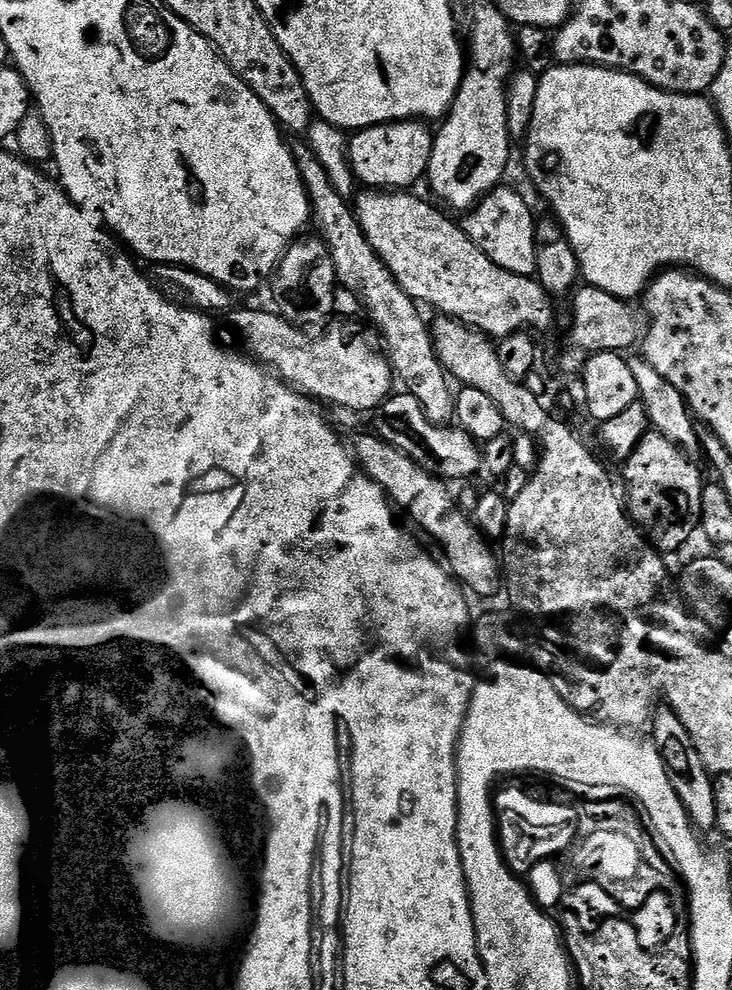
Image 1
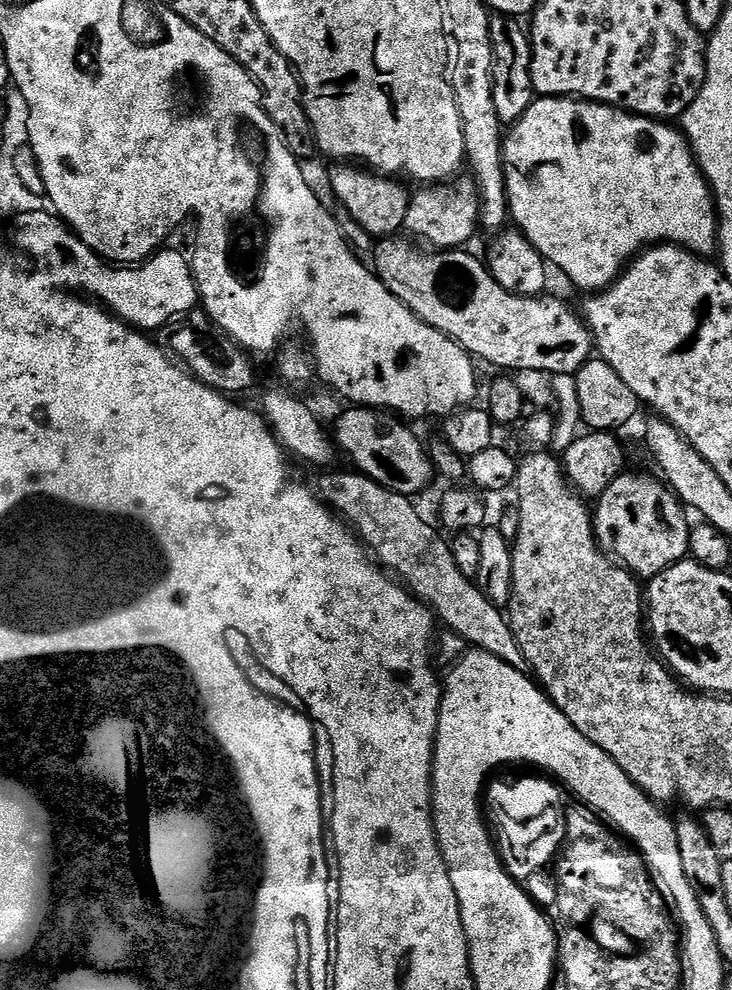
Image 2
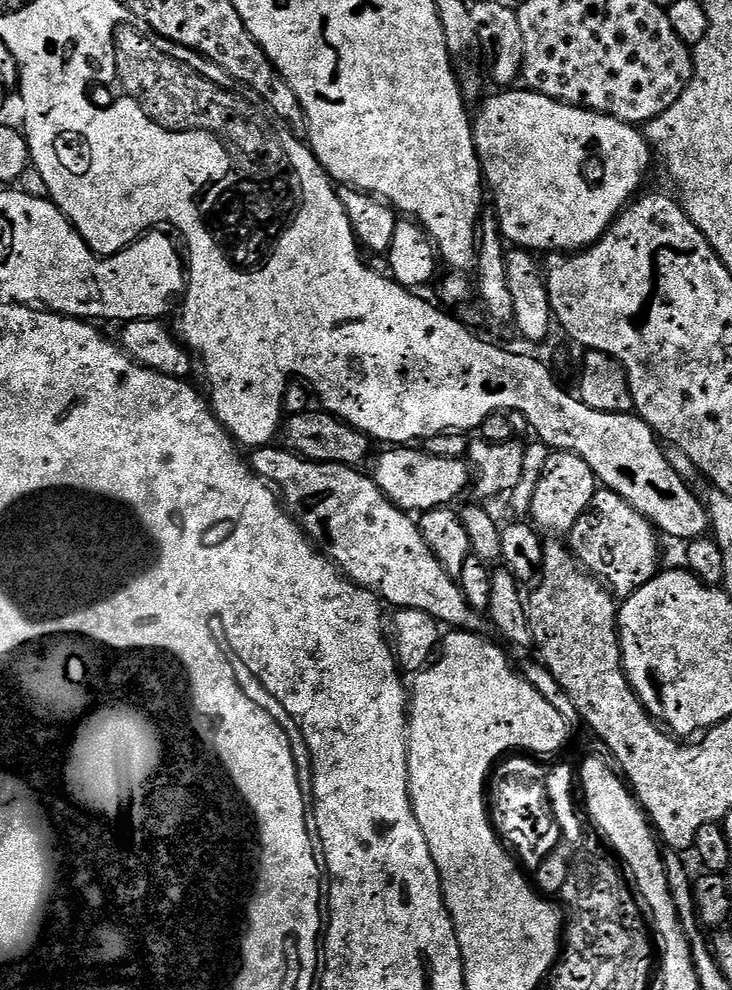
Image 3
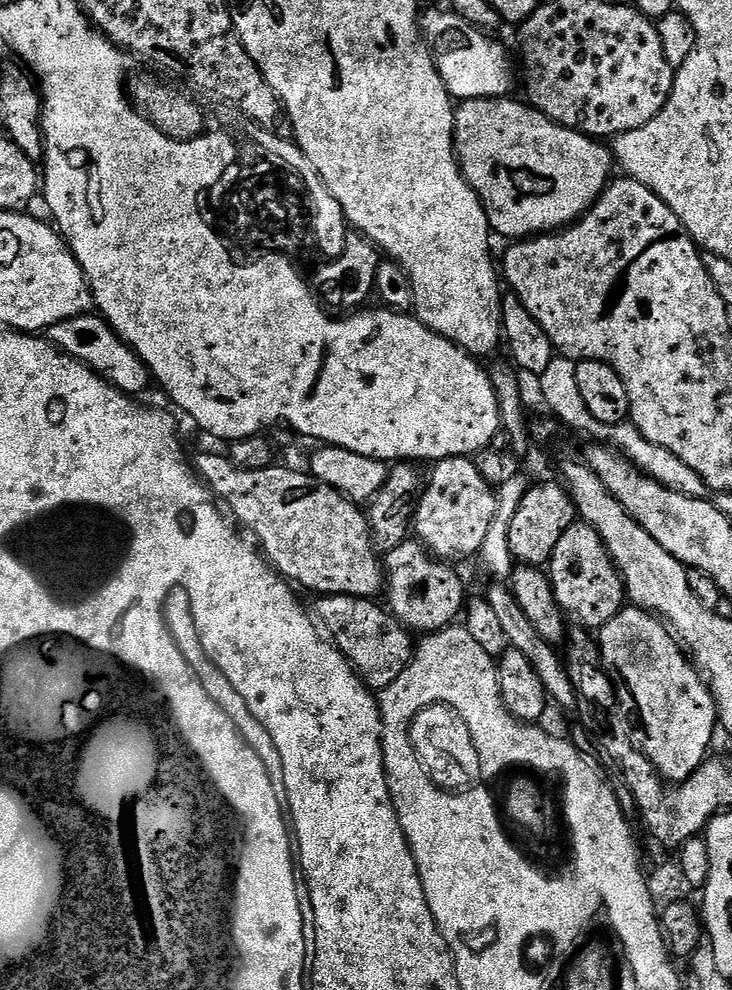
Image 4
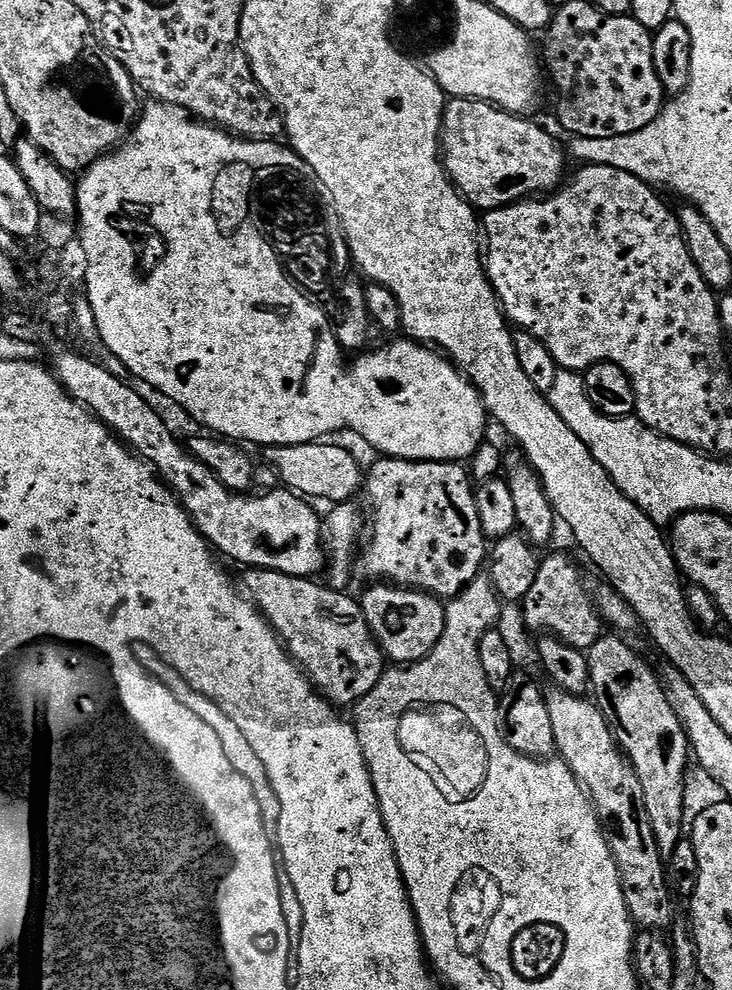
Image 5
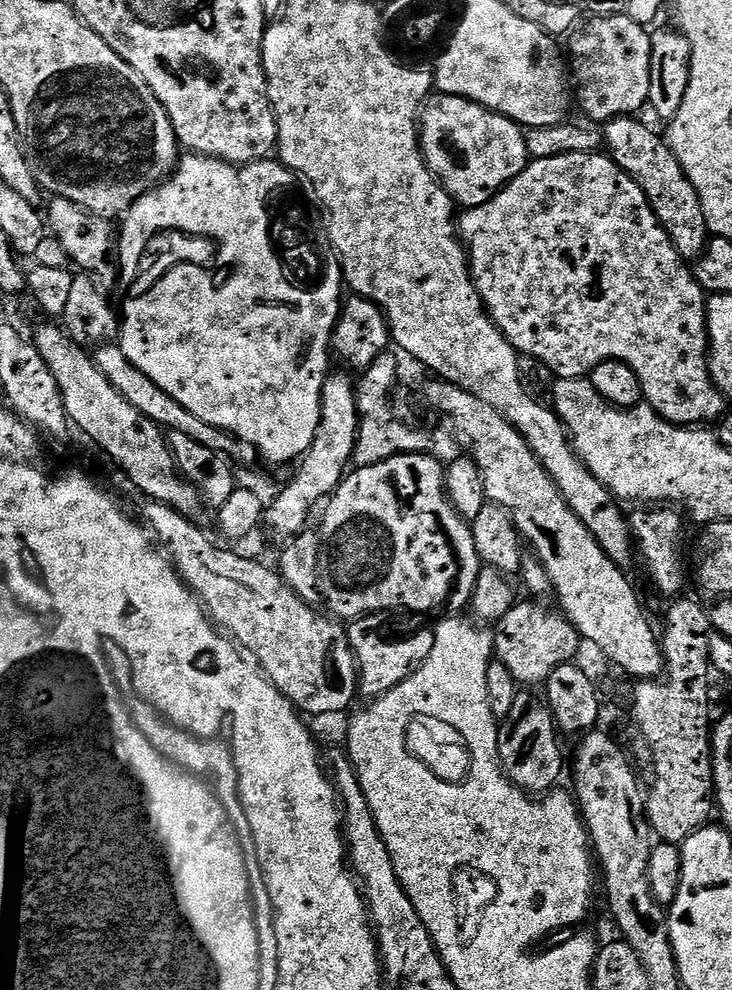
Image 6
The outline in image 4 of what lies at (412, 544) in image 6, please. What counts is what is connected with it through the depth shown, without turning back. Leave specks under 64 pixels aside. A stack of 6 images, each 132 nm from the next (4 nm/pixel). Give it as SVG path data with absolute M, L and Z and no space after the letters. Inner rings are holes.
M451 456L433 468L436 469L427 477L426 487L414 508L415 535L433 556L445 562L475 557L482 542L486 542L490 522L494 522L497 493L479 473L475 459Z

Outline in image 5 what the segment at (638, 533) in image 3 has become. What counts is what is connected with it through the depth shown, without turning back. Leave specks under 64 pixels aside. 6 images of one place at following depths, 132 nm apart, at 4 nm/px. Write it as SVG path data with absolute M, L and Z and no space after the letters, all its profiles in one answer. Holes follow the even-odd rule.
M552 552L541 559L540 569L534 578L534 586L530 586L530 594L526 594L522 601L524 607L524 624L533 628L536 634L551 634L559 640L565 640L570 646L587 650L598 642L602 635L602 617L597 609L593 593L588 593L584 580L580 577L580 568L564 552Z

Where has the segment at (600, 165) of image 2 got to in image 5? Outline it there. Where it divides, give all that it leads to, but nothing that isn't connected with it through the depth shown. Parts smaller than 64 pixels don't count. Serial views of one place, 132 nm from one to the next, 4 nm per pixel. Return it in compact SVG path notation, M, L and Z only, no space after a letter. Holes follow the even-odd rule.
M452 98L445 103L444 125L440 128L444 169L448 171L448 177L460 191L460 195L465 197L473 208L491 210L514 204L533 194L548 194L565 179L565 149L563 152L556 145L555 138L546 129L539 128L535 122L535 119L516 116L482 100Z

